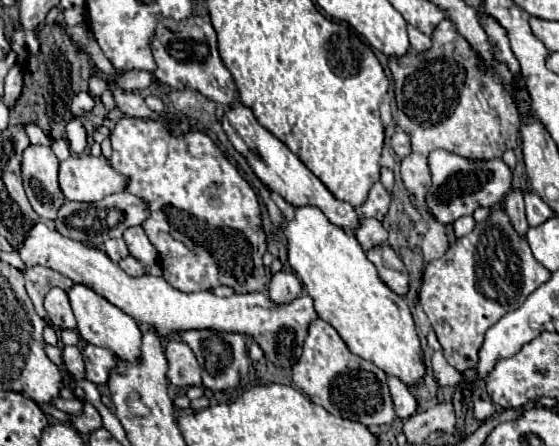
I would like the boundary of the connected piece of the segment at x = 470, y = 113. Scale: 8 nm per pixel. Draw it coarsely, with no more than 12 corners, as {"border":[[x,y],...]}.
{"border":[[444,18],[390,58],[402,180],[420,208],[428,154],[516,148],[520,114]]}

